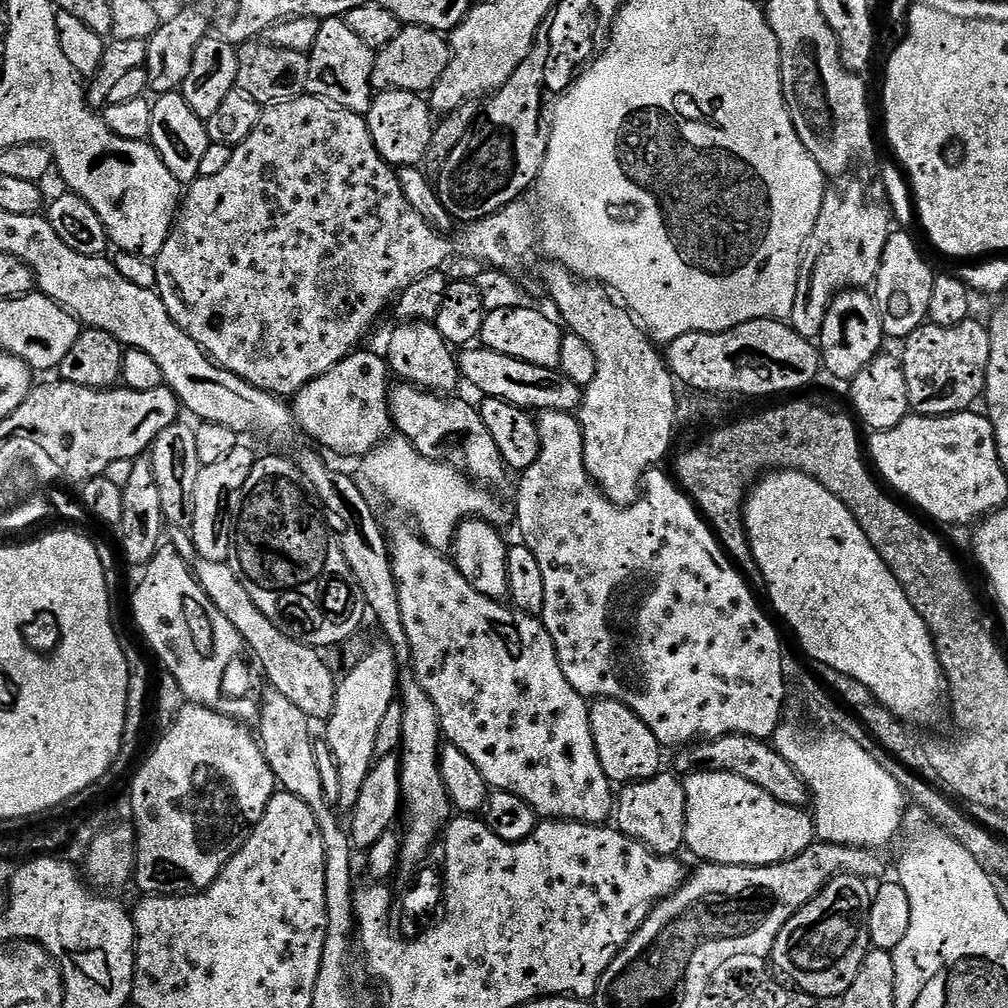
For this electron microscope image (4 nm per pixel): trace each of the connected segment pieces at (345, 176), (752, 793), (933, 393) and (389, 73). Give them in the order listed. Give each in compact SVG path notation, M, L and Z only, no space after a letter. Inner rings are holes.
M301 94L286 102L267 105L260 113L258 126L250 130L250 138L232 149L232 157L230 162L226 162L225 168L213 176L200 176L193 180L182 204L172 225L172 233L154 258L155 291L159 292L170 318L174 318L176 325L188 332L190 338L194 338L194 342L198 342L198 346L221 368L277 398L295 397L302 386L351 356L361 347L360 339L367 334L368 327L387 304L389 307L390 302L395 301L406 290L406 286L418 278L441 271L445 267L444 260L452 256L449 237L422 222L422 218L418 218L418 210L406 202L406 194L402 194L402 186L398 186L393 165L386 163L374 146L367 119L361 113L338 108L311 94Z
M701 770L687 773L683 781L686 790L684 842L687 851L697 856L697 861L766 866L802 854L802 850L816 840L813 817L804 808L786 806L770 798L762 786L738 778L738 774Z
M976 318L964 320L958 326L938 326L931 322L920 325L914 334L902 341L904 352L900 364L906 374L906 390L910 398L910 409L918 416L953 416L955 412L967 412L984 394L986 370L990 362L990 338L988 328L980 325Z
M401 27L398 38L375 53L372 61L372 86L377 93L390 92L393 88L401 88L404 92L428 94L438 78L442 78L442 70L450 62L450 50L447 39L433 28Z

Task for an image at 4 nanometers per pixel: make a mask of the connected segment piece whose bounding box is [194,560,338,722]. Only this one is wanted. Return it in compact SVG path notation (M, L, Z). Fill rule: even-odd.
M200 560L195 565L194 575L210 602L214 602L214 606L218 606L218 610L222 610L222 615L230 621L230 626L238 630L241 641L247 647L248 644L252 647L265 678L269 680L267 683L284 697L290 698L310 721L327 721L334 710L338 676L328 669L327 662L320 657L323 655L317 649L298 642L292 636L287 636L278 626L274 626L274 622L270 622L270 618L266 618L266 614L262 614L262 610L254 606L250 594L246 594L246 586L238 582L238 574L234 574L231 564Z

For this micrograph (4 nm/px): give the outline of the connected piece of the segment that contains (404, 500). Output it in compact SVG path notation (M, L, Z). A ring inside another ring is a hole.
M399 434L363 457L362 464L365 478L390 503L397 504L417 520L419 535L432 548L447 549L447 544L449 547L456 539L457 528L469 518L499 521L500 504L488 493L491 491L487 487L477 486L465 473L450 464L418 454L411 442Z

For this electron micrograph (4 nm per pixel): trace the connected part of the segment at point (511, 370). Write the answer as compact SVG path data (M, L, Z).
M483 346L465 347L459 353L458 363L461 377L465 381L469 380L480 391L481 397L493 396L519 408L535 410L537 413L575 413L584 398L582 385L566 378L566 374L559 368L534 366L530 362L522 362L518 358L510 358L506 354L498 354Z

